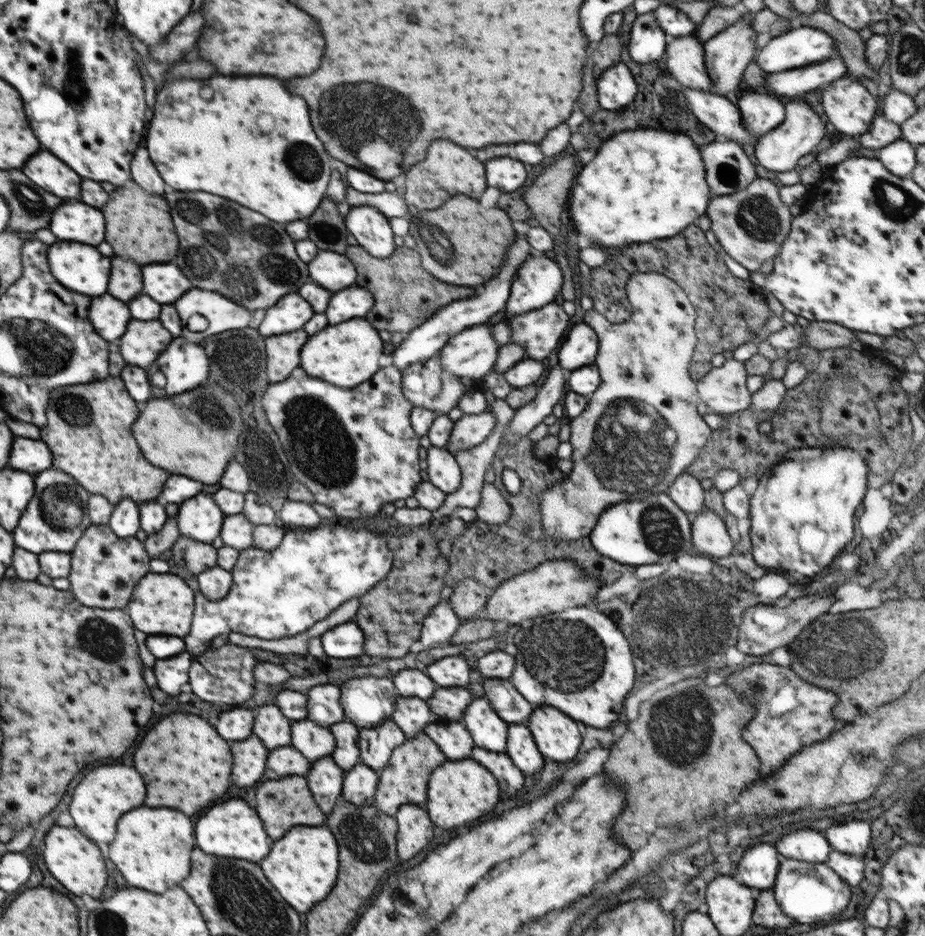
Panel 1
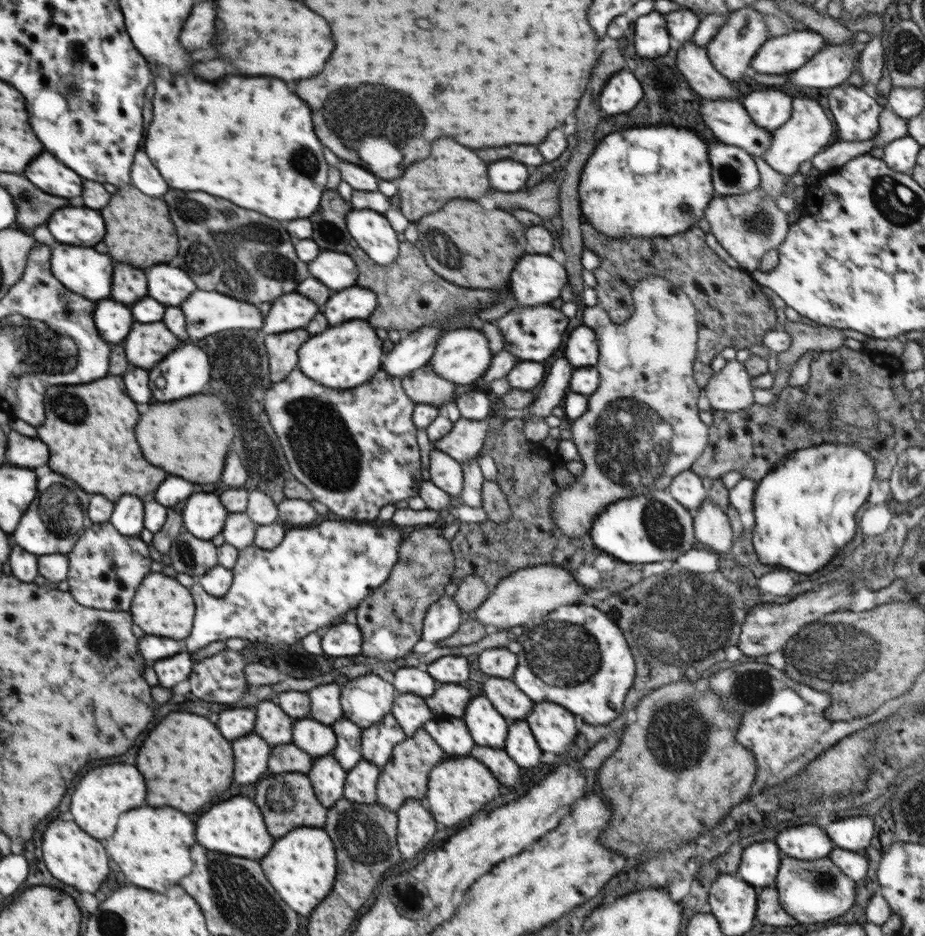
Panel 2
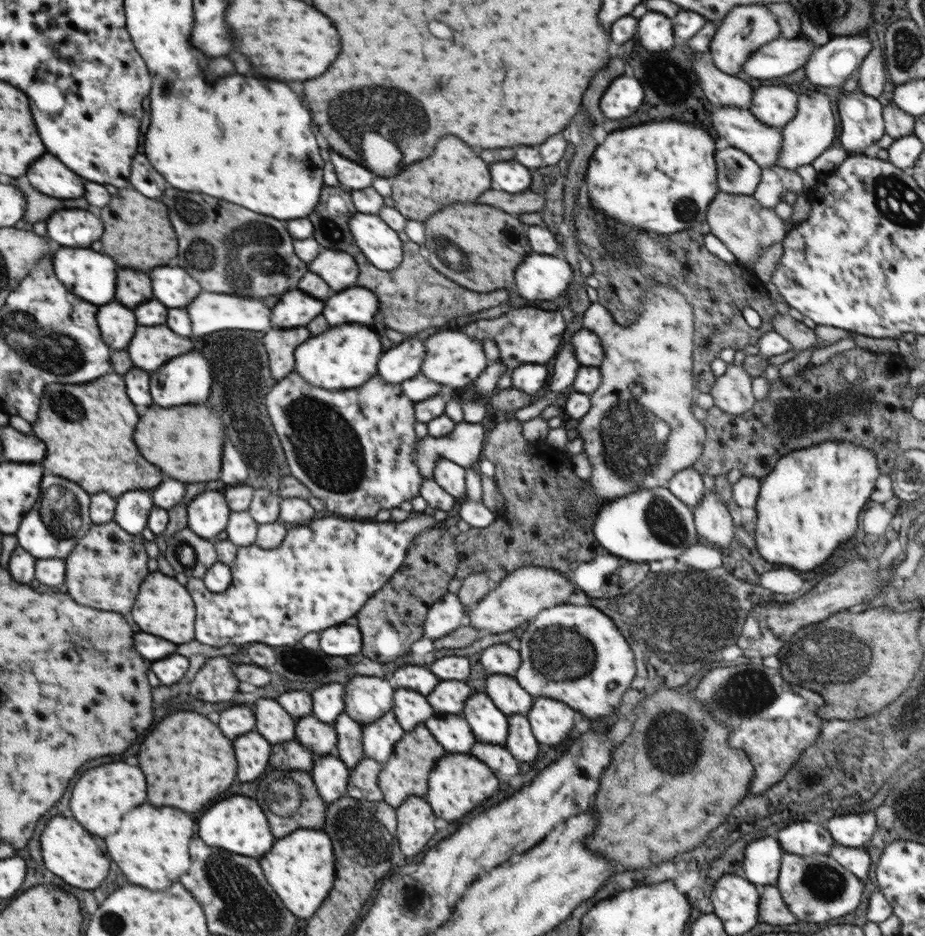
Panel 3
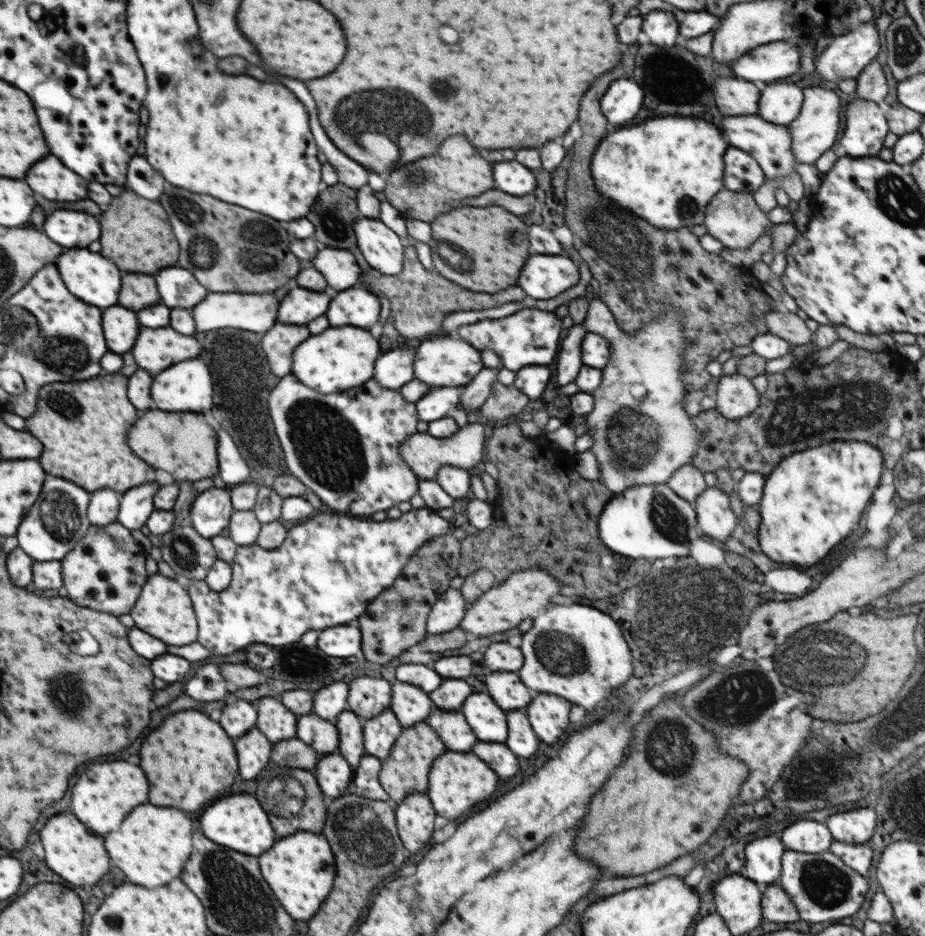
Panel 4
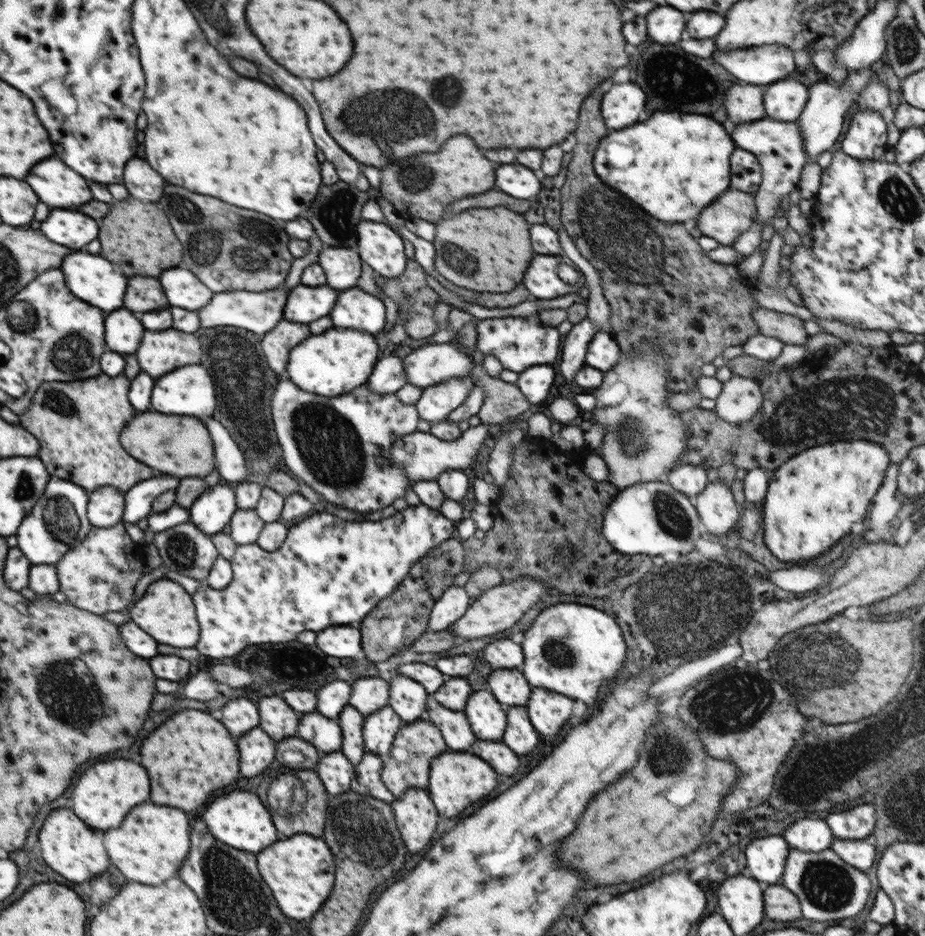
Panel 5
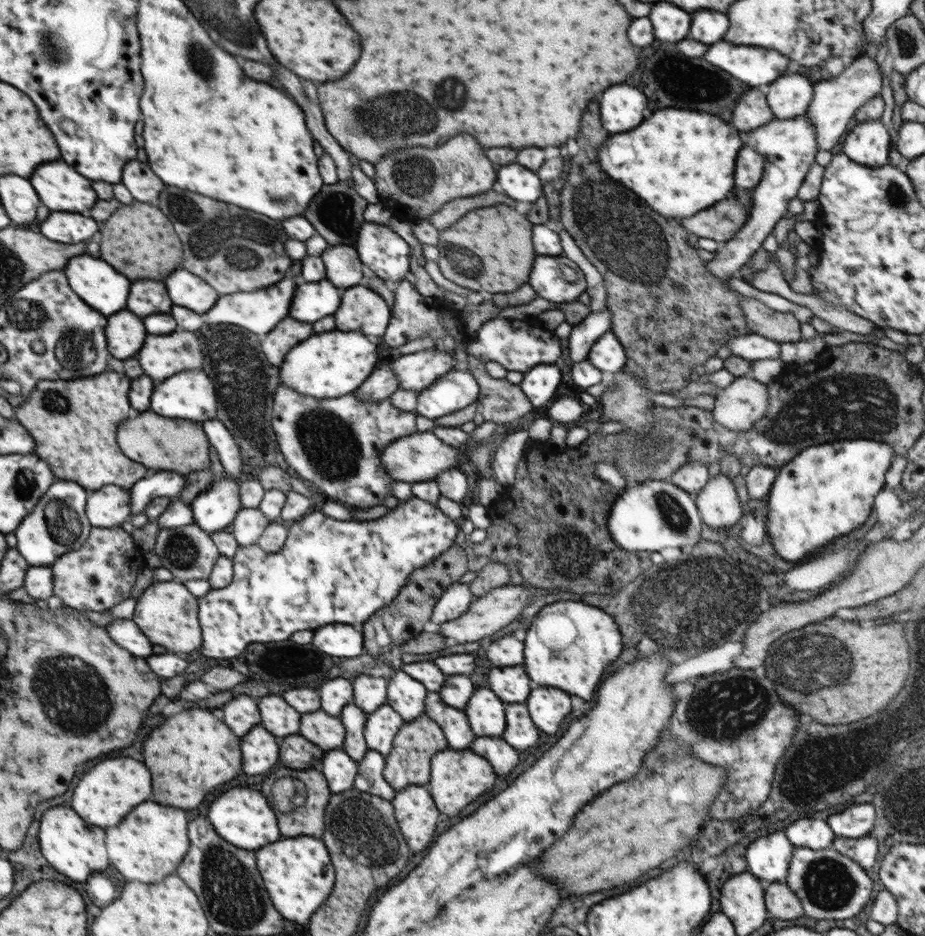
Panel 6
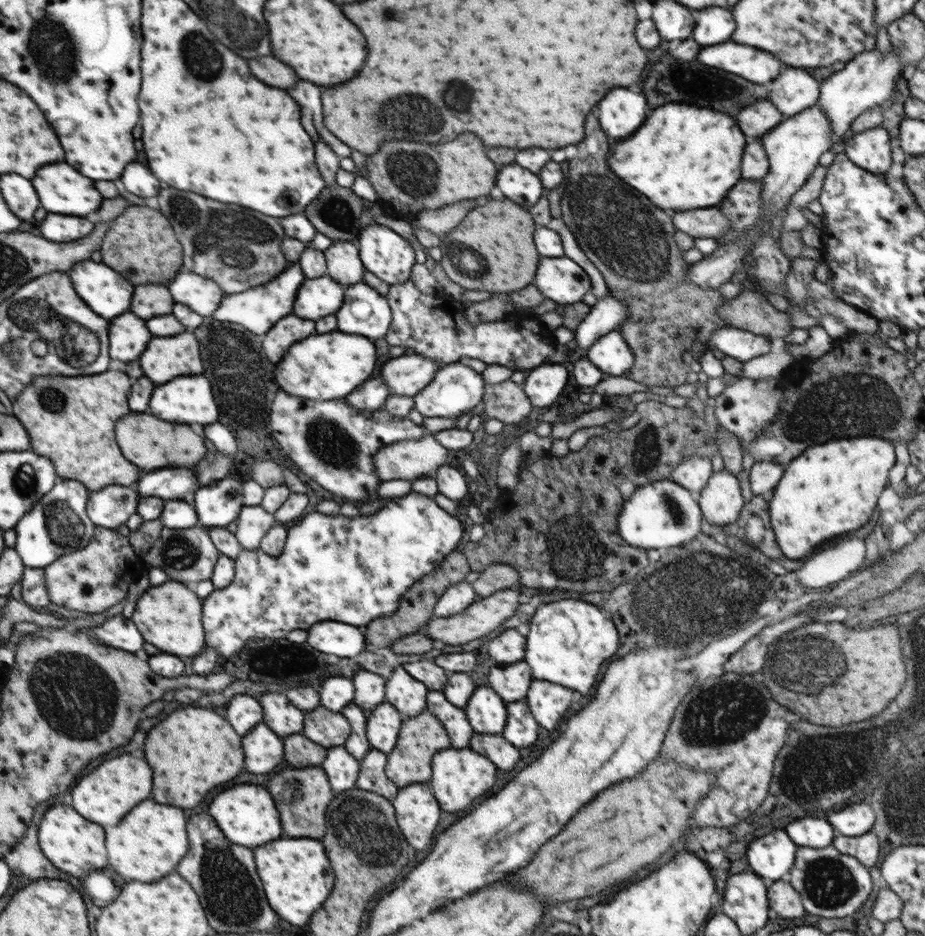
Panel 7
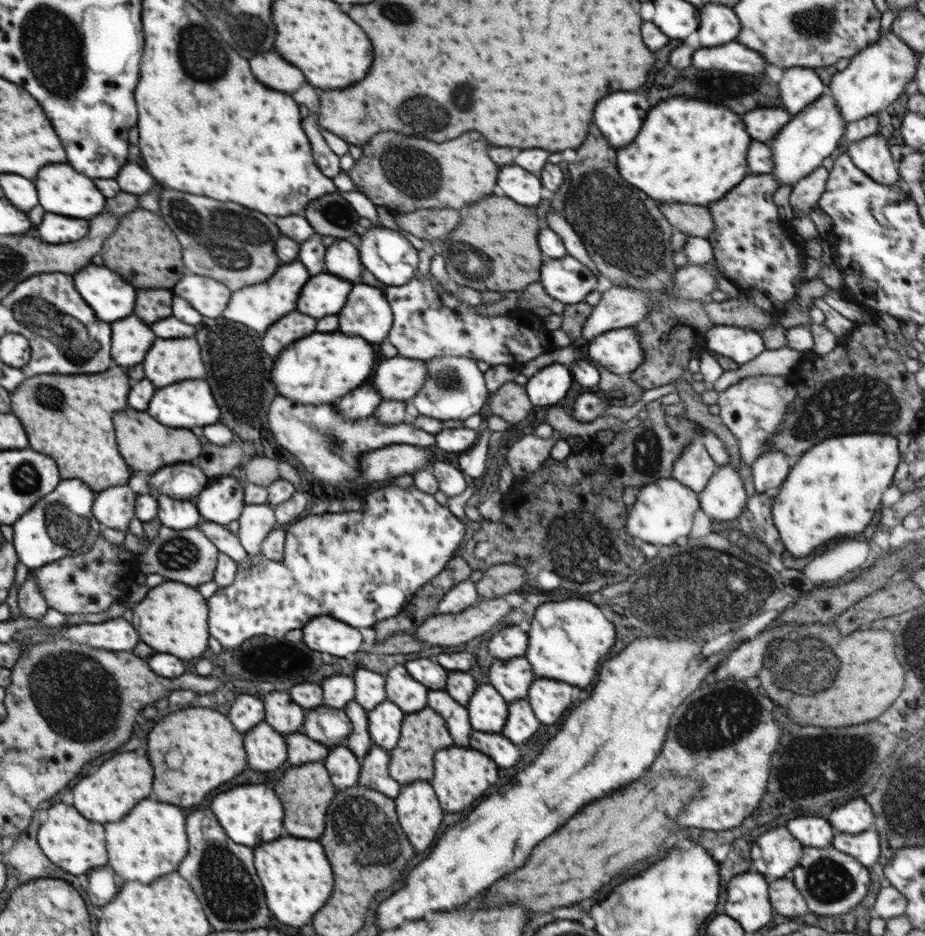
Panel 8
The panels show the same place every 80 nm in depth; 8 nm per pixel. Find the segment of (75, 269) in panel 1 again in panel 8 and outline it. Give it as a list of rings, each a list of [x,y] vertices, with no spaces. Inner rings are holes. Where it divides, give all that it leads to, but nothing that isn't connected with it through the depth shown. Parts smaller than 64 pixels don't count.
[[[86,266],[74,276],[76,290],[102,322],[116,322],[134,310],[136,290],[104,266]]]

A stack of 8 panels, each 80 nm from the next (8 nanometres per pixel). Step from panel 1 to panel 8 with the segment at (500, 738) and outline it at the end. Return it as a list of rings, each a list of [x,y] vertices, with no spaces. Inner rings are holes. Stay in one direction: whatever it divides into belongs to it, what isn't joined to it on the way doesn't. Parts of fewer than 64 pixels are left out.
[[[490,684],[478,686],[476,694],[470,698],[468,704],[472,728],[480,732],[500,732],[508,718],[507,703]]]

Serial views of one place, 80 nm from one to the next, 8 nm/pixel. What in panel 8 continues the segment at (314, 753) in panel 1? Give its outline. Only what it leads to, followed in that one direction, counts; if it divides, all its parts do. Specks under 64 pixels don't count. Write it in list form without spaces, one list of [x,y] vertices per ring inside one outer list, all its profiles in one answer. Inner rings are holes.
[[[322,704],[306,711],[305,735],[329,748],[344,744],[352,727],[343,708],[335,709]]]

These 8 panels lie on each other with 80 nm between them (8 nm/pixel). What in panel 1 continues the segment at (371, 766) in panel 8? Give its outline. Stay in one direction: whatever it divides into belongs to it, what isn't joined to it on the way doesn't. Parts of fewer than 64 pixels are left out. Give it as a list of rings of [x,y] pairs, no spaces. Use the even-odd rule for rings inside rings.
[[[362,762],[345,771],[342,798],[356,806],[372,805],[375,801],[379,774]]]

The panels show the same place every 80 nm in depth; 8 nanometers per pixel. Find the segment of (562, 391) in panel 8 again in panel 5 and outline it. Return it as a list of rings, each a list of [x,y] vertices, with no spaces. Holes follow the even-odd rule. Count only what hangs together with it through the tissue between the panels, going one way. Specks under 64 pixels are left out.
[[[554,365],[531,366],[519,373],[516,386],[531,404],[541,404],[547,400],[548,391],[554,384]]]

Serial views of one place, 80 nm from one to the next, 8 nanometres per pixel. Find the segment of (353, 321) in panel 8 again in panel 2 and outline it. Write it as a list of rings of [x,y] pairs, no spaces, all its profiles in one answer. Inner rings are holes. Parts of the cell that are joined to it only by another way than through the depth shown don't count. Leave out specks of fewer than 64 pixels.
[[[354,285],[330,295],[330,300],[324,306],[324,314],[328,324],[340,324],[348,320],[366,320],[374,313],[377,306],[377,294],[370,289]]]

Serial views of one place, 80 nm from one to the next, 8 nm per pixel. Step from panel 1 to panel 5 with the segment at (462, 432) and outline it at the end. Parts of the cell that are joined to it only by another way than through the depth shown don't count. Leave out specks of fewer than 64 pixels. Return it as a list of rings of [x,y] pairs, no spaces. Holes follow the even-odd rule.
[[[480,422],[476,426],[470,426],[456,440],[444,440],[430,432],[416,431],[412,434],[400,437],[389,450],[391,460],[401,468],[401,472],[415,481],[435,481],[439,474],[445,470],[464,470],[467,467],[474,467],[478,449],[482,446],[489,434],[489,425]]]

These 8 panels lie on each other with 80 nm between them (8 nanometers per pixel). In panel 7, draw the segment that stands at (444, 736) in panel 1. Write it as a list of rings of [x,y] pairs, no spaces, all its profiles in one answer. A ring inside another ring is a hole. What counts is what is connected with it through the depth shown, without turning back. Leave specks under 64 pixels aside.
[[[428,692],[428,709],[435,714],[444,728],[448,730],[448,736],[452,740],[454,748],[466,748],[472,738],[472,726],[468,724],[468,718],[464,710],[452,706],[442,692]]]

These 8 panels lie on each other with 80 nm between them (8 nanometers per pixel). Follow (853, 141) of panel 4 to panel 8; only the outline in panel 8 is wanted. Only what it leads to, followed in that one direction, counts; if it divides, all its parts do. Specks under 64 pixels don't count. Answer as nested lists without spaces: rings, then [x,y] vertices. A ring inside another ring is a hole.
[[[881,134],[867,136],[858,142],[843,145],[855,166],[880,184],[898,185],[900,174],[888,149],[889,140]]]

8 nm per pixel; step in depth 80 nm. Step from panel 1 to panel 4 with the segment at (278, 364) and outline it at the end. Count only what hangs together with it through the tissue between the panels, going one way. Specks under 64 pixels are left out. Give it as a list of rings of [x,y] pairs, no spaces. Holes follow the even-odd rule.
[[[276,324],[266,331],[266,336],[262,338],[262,346],[264,346],[264,352],[268,356],[272,374],[276,374],[280,378],[290,374],[292,352],[308,336],[310,336],[310,332],[308,332],[306,326]]]

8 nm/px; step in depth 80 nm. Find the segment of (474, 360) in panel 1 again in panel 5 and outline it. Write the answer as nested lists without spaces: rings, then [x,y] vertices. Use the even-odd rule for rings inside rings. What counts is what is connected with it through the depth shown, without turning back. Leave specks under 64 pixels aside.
[[[428,343],[403,358],[407,382],[425,389],[450,379],[469,378],[473,360],[452,343]]]

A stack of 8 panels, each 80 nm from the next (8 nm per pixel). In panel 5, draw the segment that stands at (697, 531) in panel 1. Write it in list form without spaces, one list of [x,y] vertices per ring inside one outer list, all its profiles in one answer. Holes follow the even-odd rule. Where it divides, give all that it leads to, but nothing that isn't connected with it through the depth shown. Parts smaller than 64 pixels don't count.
[[[718,479],[709,482],[700,494],[693,498],[702,528],[712,534],[732,532],[742,517],[741,506],[736,504],[731,487]]]

